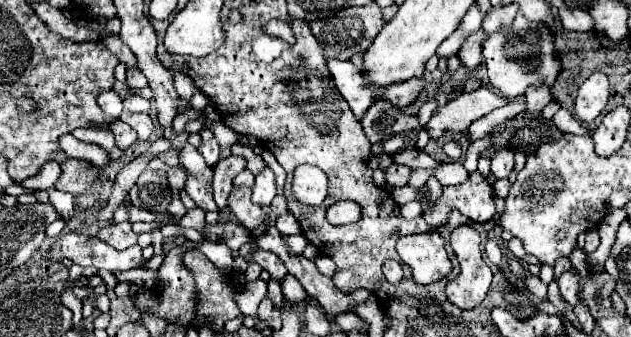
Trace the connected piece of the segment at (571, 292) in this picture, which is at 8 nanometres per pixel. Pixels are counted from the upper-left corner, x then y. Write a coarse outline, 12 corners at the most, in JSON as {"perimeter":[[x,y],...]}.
{"perimeter":[[573,269],[559,277],[561,295],[569,305],[577,303],[579,277]]}

